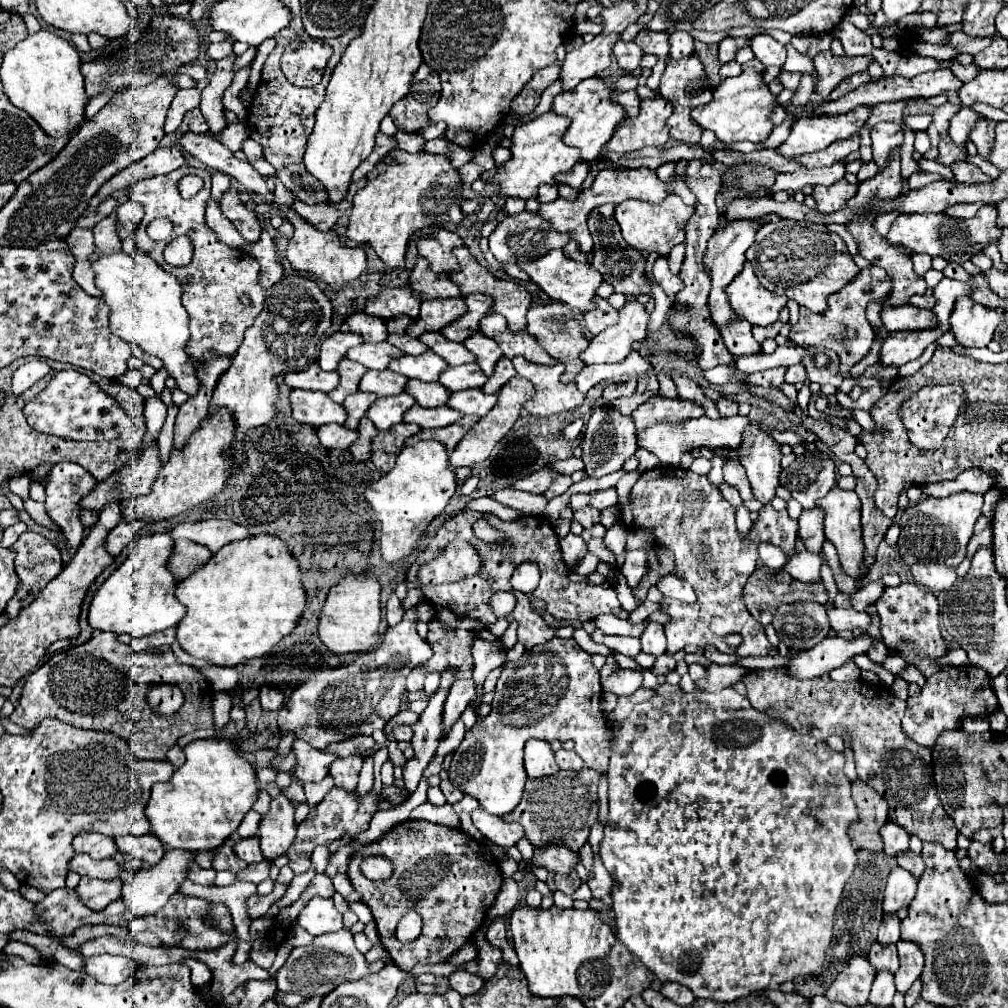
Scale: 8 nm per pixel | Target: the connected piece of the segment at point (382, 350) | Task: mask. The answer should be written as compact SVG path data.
M377 342L377 344L359 344L353 346L353 350L347 352L347 358L353 362L363 364L365 368L373 368L373 370L385 370L387 364L397 358L403 356L401 350L397 350L395 346L391 346L389 342Z

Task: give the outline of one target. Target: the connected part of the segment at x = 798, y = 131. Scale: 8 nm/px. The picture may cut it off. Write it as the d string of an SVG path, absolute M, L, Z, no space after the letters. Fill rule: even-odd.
M857 106L855 110L837 116L799 116L793 120L791 134L777 148L777 152L783 158L793 160L807 152L825 150L831 142L849 138L853 132L857 132L861 128L861 118L863 124L869 118L869 110L869 106Z

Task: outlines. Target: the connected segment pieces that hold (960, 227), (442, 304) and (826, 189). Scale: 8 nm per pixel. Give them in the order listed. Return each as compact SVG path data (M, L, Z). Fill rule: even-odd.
M981 206L979 212L969 220L949 218L947 214L899 214L887 232L891 244L907 246L913 252L925 252L929 256L943 256L951 262L965 262L971 256L979 254L989 240L1001 238L1001 228L997 226L997 210L993 206Z
M463 298L425 300L425 302L421 302L419 318L415 322L411 322L405 332L413 338L419 338L423 332L441 330L441 326L447 326L449 322L461 318L461 314L465 314Z
M845 178L831 184L831 186L815 186L813 188L813 198L817 200L817 210L821 214L831 214L847 206L849 198L857 192L857 186L849 184Z

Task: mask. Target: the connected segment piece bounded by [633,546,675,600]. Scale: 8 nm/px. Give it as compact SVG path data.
M653 546L649 548L649 570L647 574L641 578L641 586L637 586L637 590L633 592L633 596L637 600L645 600L647 590L651 586L655 586L661 578L675 574L675 562L673 562L673 554L671 550L663 548L663 546Z

